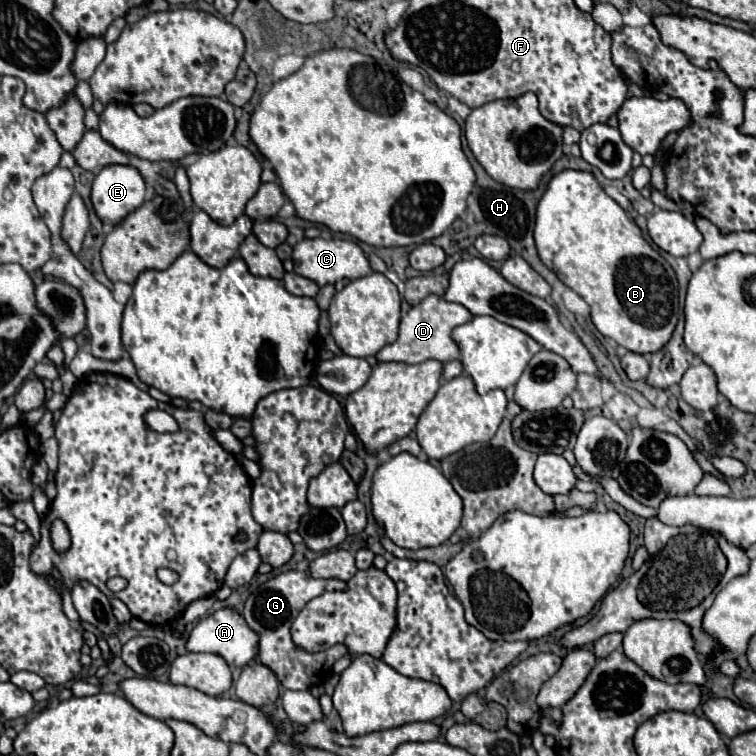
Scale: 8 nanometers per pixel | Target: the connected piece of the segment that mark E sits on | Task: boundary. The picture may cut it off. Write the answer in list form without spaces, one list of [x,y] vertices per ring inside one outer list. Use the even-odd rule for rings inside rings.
[[[106,165],[92,183],[92,205],[104,223],[120,223],[144,199],[144,177],[132,165]]]

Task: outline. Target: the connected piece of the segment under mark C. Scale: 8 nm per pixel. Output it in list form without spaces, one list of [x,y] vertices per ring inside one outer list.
[[[302,239],[300,245],[296,243],[292,249],[292,261],[294,261],[294,271],[302,277],[308,277],[316,281],[320,287],[326,283],[336,283],[340,279],[358,279],[366,277],[370,273],[370,263],[362,249],[348,239]]]

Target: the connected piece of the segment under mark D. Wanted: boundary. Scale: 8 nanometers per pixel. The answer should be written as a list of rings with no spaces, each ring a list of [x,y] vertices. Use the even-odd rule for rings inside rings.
[[[428,295],[422,303],[414,305],[400,321],[400,337],[382,347],[376,353],[378,361],[404,361],[404,363],[422,363],[428,359],[436,359],[436,361],[452,361],[460,357],[460,349],[458,343],[452,339],[452,329],[472,321],[474,315],[460,303],[450,303],[440,295]]]

